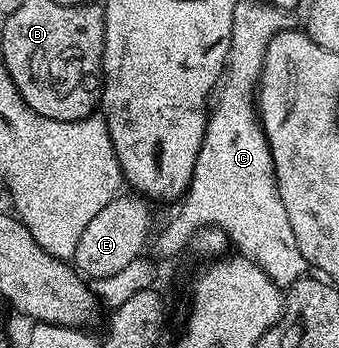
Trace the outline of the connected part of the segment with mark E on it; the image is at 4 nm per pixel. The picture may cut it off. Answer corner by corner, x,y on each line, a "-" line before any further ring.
118,194
111,202
107,202
107,206
103,206
103,210
91,218
87,230
83,230
79,238
72,263
76,271
90,281
109,280
119,275
124,268
132,269
137,257
146,251
150,243
154,231
150,201
140,194
125,195

